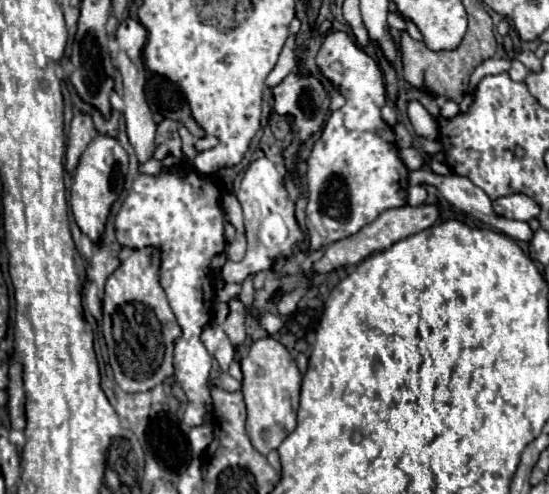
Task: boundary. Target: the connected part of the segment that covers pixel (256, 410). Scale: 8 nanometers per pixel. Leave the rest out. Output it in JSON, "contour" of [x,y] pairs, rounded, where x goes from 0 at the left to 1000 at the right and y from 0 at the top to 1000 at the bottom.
{"contour":[[[475,682],[461,690],[450,723],[439,727],[443,751],[443,804],[450,820],[450,881],[461,905],[486,921],[505,909],[512,893],[537,868],[541,860],[541,824],[545,824],[545,791],[548,791],[548,755],[526,719],[526,711],[497,682]]]}

